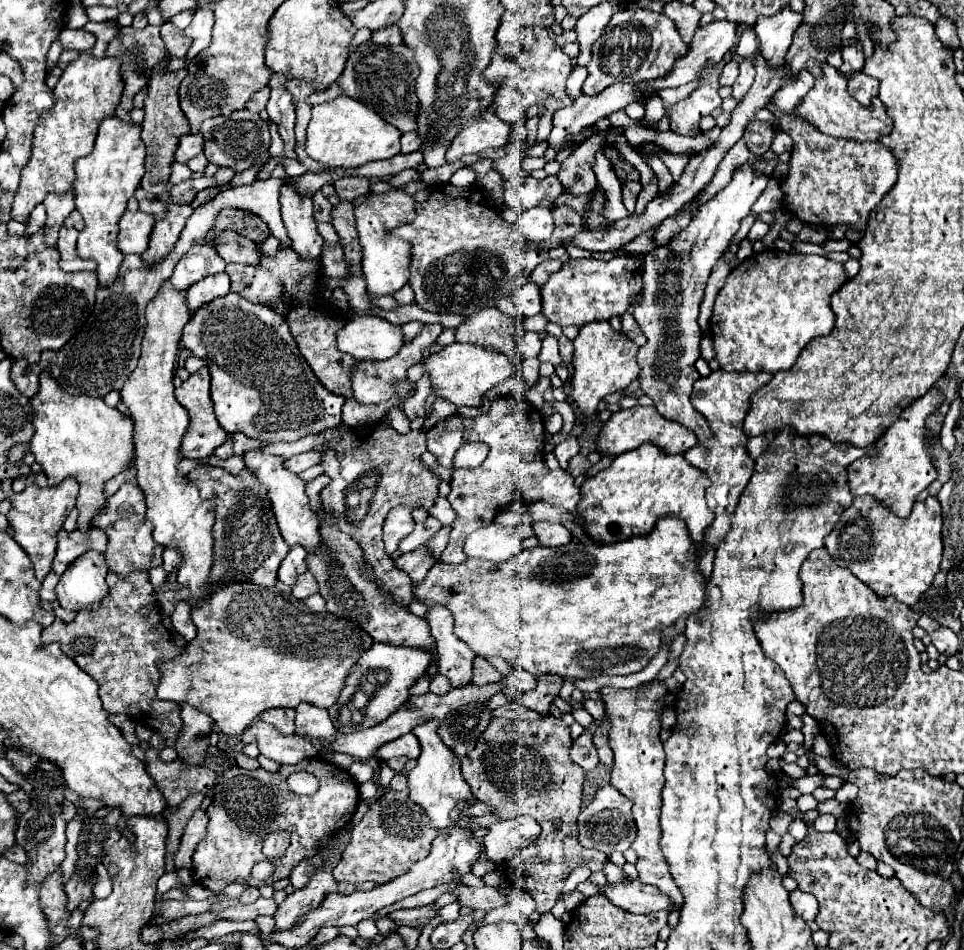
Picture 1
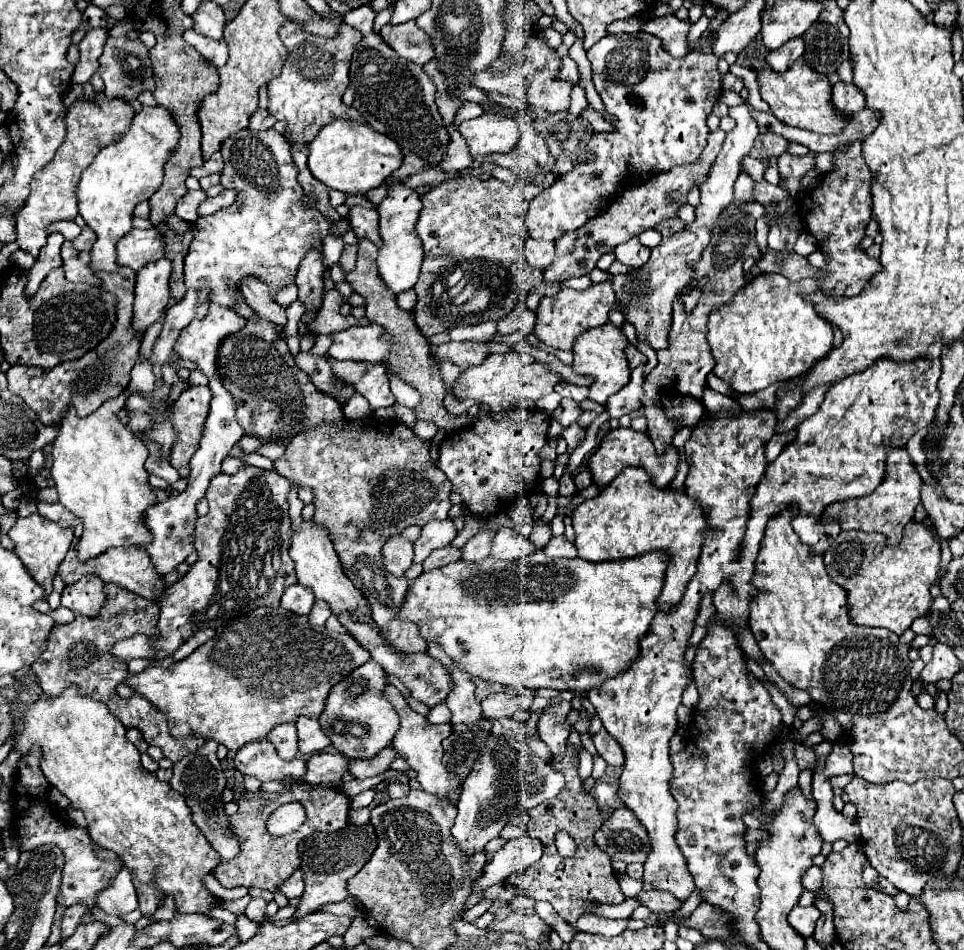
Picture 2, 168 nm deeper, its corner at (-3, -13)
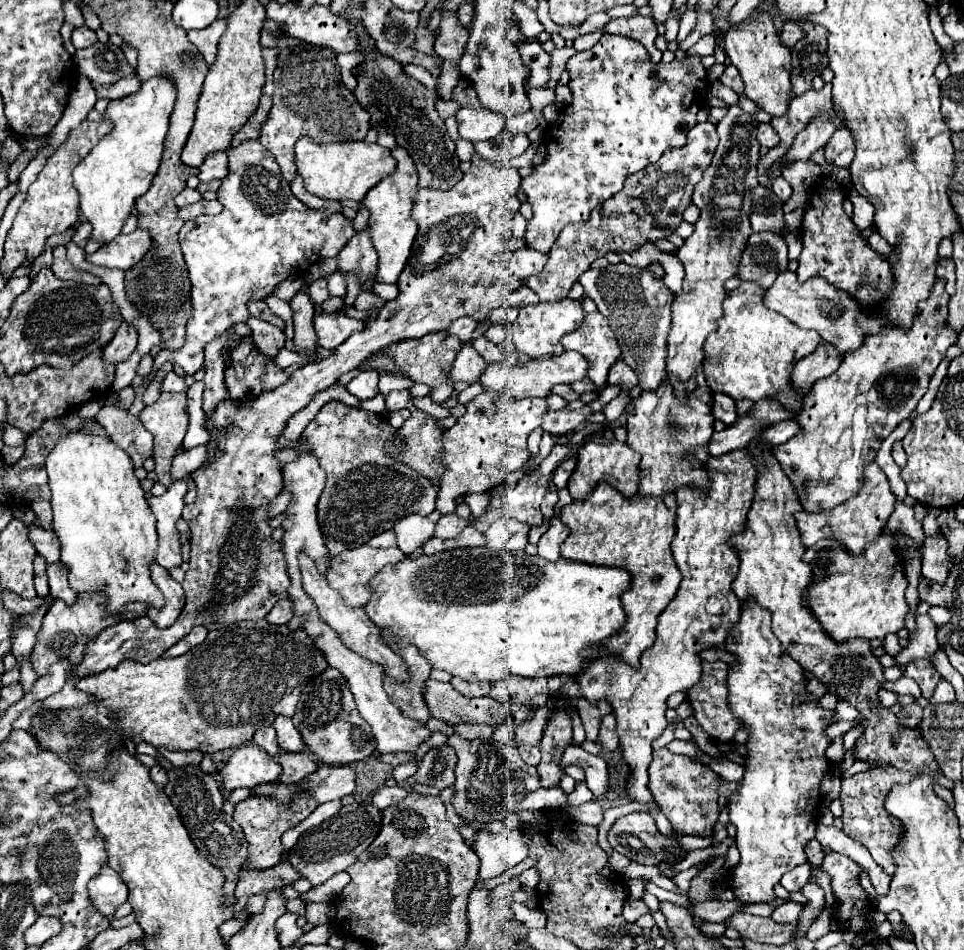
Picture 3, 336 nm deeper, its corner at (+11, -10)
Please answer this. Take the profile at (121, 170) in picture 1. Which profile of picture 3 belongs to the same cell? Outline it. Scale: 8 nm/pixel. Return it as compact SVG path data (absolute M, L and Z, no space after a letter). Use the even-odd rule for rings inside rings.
M159 75L157 79L141 81L141 87L133 95L109 101L105 119L113 121L113 131L73 171L73 187L79 191L81 213L93 225L91 237L99 243L107 243L121 233L137 197L149 189L161 161L175 97L177 89L173 87L173 79Z

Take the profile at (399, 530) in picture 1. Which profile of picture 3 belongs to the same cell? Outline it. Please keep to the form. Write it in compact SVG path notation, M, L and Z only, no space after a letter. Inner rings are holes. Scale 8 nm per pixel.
M361 545L343 551L333 559L333 565L327 571L327 581L335 591L339 591L347 607L363 607L371 595L367 583L373 579L373 575L387 563L397 563L403 557L403 551L397 547L373 549Z

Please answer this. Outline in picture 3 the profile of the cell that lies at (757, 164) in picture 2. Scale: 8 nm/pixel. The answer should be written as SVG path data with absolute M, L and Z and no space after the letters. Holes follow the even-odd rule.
M827 83L821 91L807 91L801 97L793 99L789 103L789 111L783 117L775 117L771 121L771 127L779 133L781 145L769 149L767 155L759 161L759 183L767 181L767 167L777 161L785 151L791 147L795 135L803 131L811 121L821 117L823 113L833 113L831 109L831 83Z

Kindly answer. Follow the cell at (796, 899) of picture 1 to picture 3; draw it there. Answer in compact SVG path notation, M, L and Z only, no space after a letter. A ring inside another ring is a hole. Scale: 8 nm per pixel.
M785 903L781 907L777 907L771 917L777 921L777 923L795 923L799 921L799 913L801 913L801 905L799 903Z

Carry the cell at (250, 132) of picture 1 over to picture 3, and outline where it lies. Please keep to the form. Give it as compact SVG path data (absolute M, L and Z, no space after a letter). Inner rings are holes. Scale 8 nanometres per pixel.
M243 141L239 147L227 149L227 157L229 175L223 179L223 185L217 191L223 211L219 215L201 215L193 221L187 221L179 231L181 251L193 283L193 317L187 323L187 341L175 353L163 349L154 359L150 375L156 374L164 363L177 363L187 375L195 375L195 371L201 367L205 343L211 343L217 339L217 335L223 335L237 323L247 323L251 317L247 309L249 301L265 299L287 277L301 277L313 263L319 263L327 257L337 257L341 247L345 247L349 241L349 235L353 235L351 221L347 221L341 213L331 215L327 211L313 211L289 191L289 183L283 179L277 161L259 145L259 141Z

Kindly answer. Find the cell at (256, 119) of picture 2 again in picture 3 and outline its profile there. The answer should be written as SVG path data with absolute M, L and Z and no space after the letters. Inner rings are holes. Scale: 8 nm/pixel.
M263 95L259 109L257 109L255 115L243 125L243 129L241 129L239 133L235 133L235 137L233 137L233 141L231 141L231 147L235 147L237 143L243 143L245 139L259 139L259 135L261 135L261 125L263 125L265 119L267 119L269 107L271 107L271 97L269 97L269 95Z

